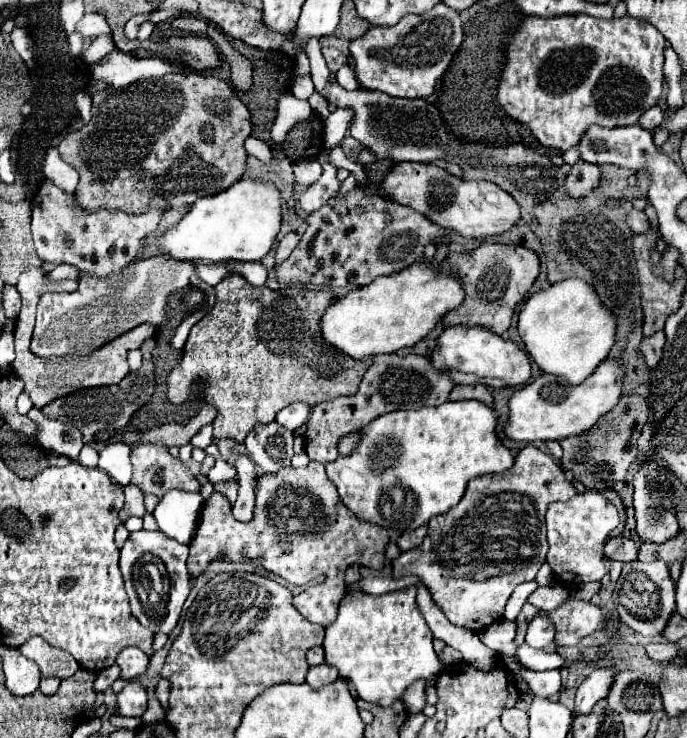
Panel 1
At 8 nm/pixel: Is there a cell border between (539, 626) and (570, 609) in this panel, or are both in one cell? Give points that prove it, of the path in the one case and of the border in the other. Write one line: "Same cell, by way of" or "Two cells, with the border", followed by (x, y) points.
Two cells, with the border (537, 614), (540, 614), (541, 616), (547, 616), (547, 618), (549, 618), (549, 620), (554, 624), (554, 642)

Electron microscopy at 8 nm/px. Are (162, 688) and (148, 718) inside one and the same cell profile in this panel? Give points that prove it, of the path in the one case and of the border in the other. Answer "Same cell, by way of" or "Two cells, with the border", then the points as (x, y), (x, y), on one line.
Two cells, with the border (154, 695), (158, 698), (158, 701), (160, 702), (160, 705), (164, 708), (165, 712)

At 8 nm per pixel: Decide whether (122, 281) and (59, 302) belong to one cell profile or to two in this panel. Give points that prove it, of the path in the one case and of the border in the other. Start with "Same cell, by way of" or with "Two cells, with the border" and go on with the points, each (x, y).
Same cell, by way of (117, 285)

